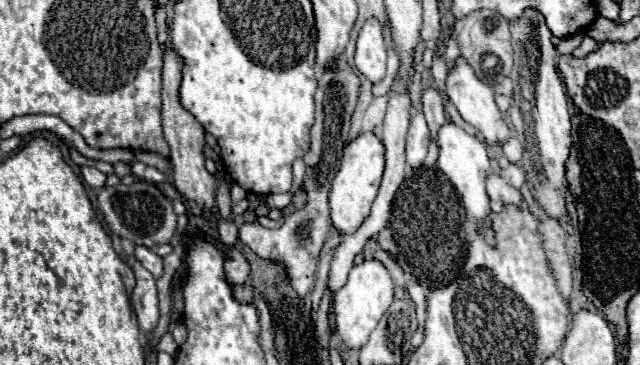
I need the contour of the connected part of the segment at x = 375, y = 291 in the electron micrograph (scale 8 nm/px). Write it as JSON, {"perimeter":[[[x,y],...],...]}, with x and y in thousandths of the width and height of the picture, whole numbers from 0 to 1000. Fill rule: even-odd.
{"perimeter":[[[578,710],[563,726],[553,726],[544,753],[544,775],[522,814],[528,923],[538,934],[538,945],[563,956],[575,934],[578,912],[584,907],[597,863],[606,852],[613,819],[616,819],[616,770],[606,737],[591,710]]]}

